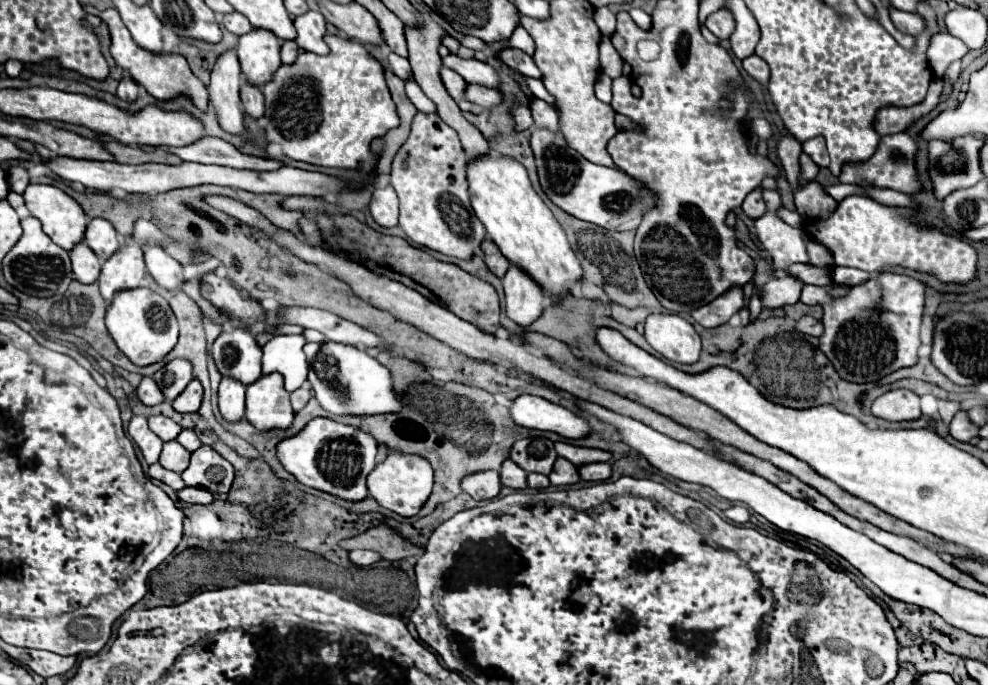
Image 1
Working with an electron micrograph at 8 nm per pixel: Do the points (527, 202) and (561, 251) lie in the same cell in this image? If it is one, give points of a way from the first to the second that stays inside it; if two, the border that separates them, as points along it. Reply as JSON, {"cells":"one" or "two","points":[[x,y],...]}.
{"cells":"one","points":[[540,225]]}

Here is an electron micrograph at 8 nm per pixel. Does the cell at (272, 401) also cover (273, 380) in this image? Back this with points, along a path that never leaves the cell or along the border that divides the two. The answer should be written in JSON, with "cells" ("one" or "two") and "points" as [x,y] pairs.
{"cells":"one","points":[[267,391]]}

